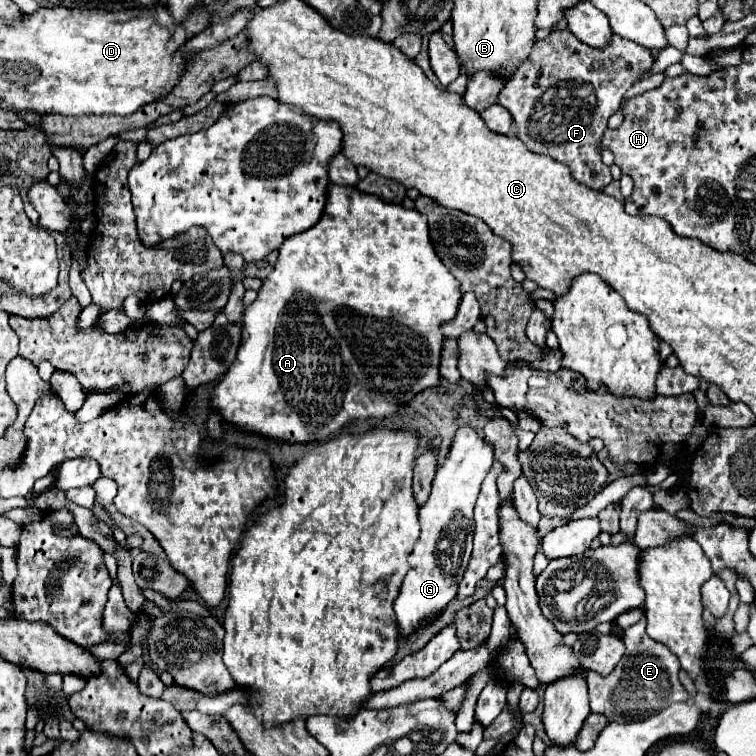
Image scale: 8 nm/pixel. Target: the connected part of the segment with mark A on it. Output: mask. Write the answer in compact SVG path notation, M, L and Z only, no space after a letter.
M328 184L326 190L326 208L318 224L314 224L310 230L300 232L284 240L284 244L278 250L278 262L274 270L264 278L262 288L258 290L258 298L244 310L244 336L242 336L242 346L240 352L226 372L224 380L212 390L212 406L218 408L220 416L212 416L208 422L208 432L212 438L222 436L220 420L232 422L234 426L256 432L262 436L278 438L278 440L288 440L288 442L312 442L312 440L326 440L332 434L336 434L342 426L346 426L350 420L366 418L366 416L376 416L384 418L396 412L396 404L406 404L416 396L418 392L436 386L440 380L440 350L442 350L442 332L440 324L452 320L456 316L456 308L460 304L460 284L452 276L452 272L442 264L442 260L436 256L434 246L430 244L428 236L428 226L426 226L426 216L404 208L402 204L392 204L384 202L378 196L364 194L354 186L338 186L338 184Z

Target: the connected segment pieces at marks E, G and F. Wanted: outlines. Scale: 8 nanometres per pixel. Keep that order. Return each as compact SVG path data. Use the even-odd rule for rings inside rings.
M646 620L628 628L622 636L626 644L626 654L610 676L598 676L594 672L586 674L590 688L590 708L592 712L604 714L610 722L634 722L644 720L670 704L686 702L688 694L678 680L680 662L668 650L668 646L652 640L646 634Z
M462 424L452 440L448 456L438 464L436 478L432 482L430 498L420 506L422 534L410 554L410 572L404 578L398 598L394 600L396 622L404 636L410 636L422 618L438 616L446 604L456 596L458 584L466 572L472 554L474 534L474 504L480 492L480 484L486 478L494 460L492 444L478 434L470 424Z
M552 30L548 38L536 42L530 58L502 88L498 102L512 114L516 136L528 150L560 160L570 168L574 180L592 190L602 190L612 182L610 168L600 158L600 140L608 130L608 118L618 110L626 90L652 64L652 52L632 40L612 36L608 48L588 48L570 30ZM564 86L568 86L570 98L564 98ZM552 92L556 96L546 100Z

